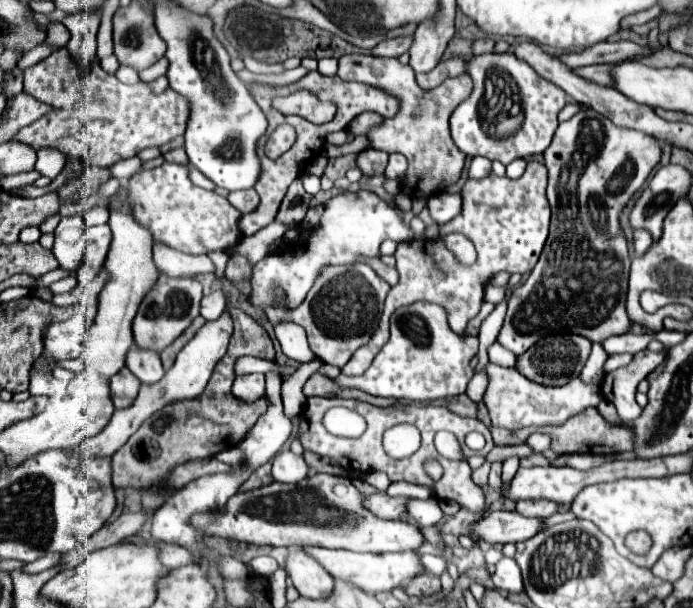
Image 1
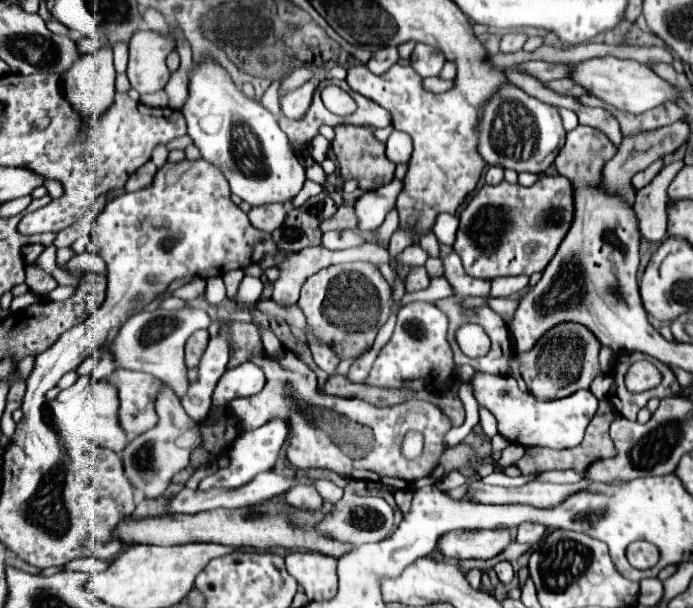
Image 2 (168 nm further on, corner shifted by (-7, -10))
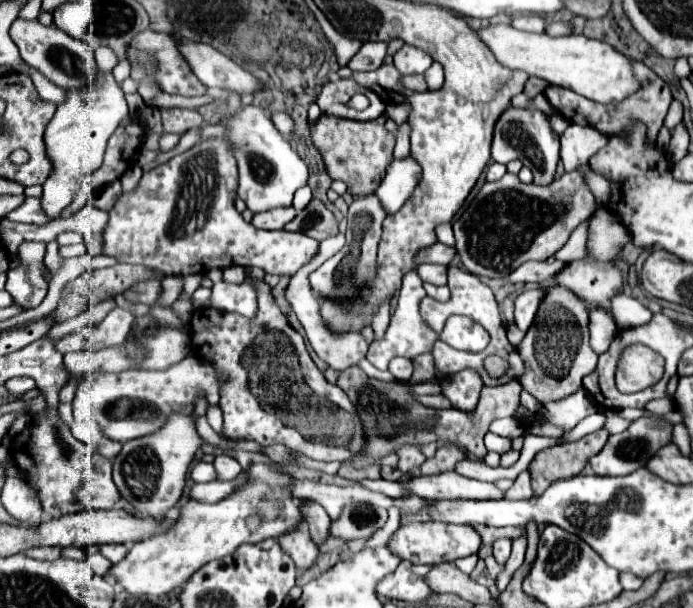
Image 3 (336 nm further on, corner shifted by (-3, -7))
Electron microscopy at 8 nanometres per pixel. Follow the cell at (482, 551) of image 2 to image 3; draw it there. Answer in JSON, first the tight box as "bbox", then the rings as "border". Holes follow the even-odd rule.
{"bbox":[387,522,481,564],"border":[[[425,522],[425,524],[407,524],[401,526],[387,544],[391,552],[409,560],[411,564],[441,564],[453,562],[463,556],[477,554],[481,548],[481,534],[473,526],[457,526],[443,522]]]}

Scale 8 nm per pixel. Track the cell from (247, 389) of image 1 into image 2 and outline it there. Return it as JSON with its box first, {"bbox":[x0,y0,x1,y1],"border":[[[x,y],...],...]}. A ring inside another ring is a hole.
{"bbox":[227,349,489,489],"border":[[[289,349],[283,353],[283,361],[275,361],[271,355],[251,355],[249,359],[265,373],[265,389],[251,397],[239,397],[227,403],[227,413],[235,415],[241,431],[257,429],[259,425],[283,417],[289,425],[289,445],[285,455],[297,467],[325,467],[345,477],[355,477],[363,481],[383,483],[395,489],[415,489],[423,485],[433,485],[443,477],[443,473],[455,471],[467,459],[489,461],[475,457],[469,445],[447,447],[443,435],[451,429],[449,419],[427,401],[405,401],[401,405],[379,409],[361,399],[343,399],[323,393],[317,385],[317,375]],[[407,431],[423,433],[423,463],[407,461],[401,455],[401,443]]]}

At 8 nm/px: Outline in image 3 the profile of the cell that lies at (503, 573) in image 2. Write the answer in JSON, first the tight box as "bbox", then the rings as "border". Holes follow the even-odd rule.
{"bbox":[493,538,511,564],"border":[[[501,538],[501,540],[495,540],[493,544],[493,556],[499,564],[505,564],[509,560],[509,552],[511,552],[511,540],[507,538]]]}

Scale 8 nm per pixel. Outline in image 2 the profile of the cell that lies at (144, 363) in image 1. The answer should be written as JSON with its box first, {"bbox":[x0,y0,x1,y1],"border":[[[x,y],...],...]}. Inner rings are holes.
{"bbox":[121,387,203,499],"border":[[[165,387],[159,393],[157,415],[159,415],[157,427],[153,427],[151,431],[135,437],[133,443],[129,443],[121,453],[123,455],[125,477],[129,479],[129,483],[135,489],[143,491],[143,495],[147,499],[159,499],[167,491],[173,475],[177,475],[179,471],[183,471],[189,465],[191,453],[203,441],[201,431],[199,431],[199,423],[191,421],[191,417],[183,411],[181,401],[179,401],[179,397],[175,397],[171,387]]]}

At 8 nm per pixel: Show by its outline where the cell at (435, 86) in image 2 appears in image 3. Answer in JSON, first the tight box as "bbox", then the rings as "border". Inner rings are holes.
{"bbox":[403,76,425,92],"border":[[[403,76],[403,86],[415,92],[425,90],[425,76]]]}

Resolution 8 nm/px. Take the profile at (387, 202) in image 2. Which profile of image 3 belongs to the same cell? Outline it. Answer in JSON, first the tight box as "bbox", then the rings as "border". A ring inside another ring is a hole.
{"bbox":[375,158,421,214],"border":[[[413,158],[393,160],[387,168],[387,176],[383,178],[381,186],[375,190],[383,210],[387,214],[395,214],[403,202],[411,196],[413,188],[421,178],[421,168]]]}

